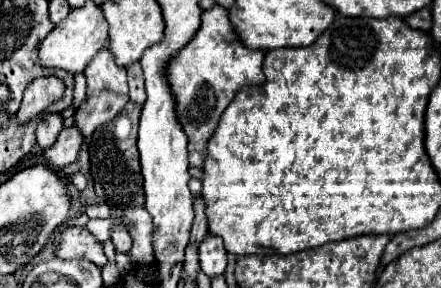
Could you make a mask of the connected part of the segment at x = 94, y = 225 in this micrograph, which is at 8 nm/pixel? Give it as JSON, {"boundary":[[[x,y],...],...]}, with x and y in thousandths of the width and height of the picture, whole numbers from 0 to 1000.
{"boundary":[[[254,747],[254,753],[245,753],[245,760],[204,760],[200,781],[195,781],[195,795],[209,802],[222,837],[236,844],[236,837],[249,830],[249,816],[254,816],[249,795],[254,795],[259,781],[286,781],[281,753],[277,753],[277,747]]]}

